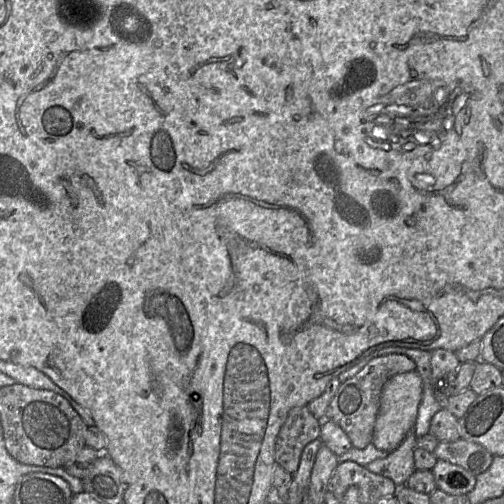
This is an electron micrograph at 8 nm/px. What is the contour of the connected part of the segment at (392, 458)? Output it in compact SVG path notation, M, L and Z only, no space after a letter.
M409 432L398 448L365 467L372 473L390 478L398 487L406 485L408 478L416 470L414 462L416 440L415 433Z

